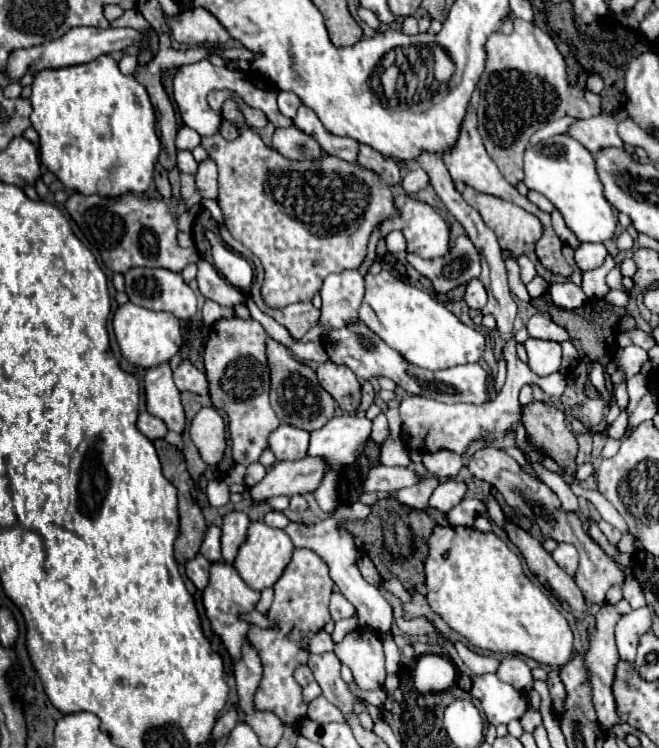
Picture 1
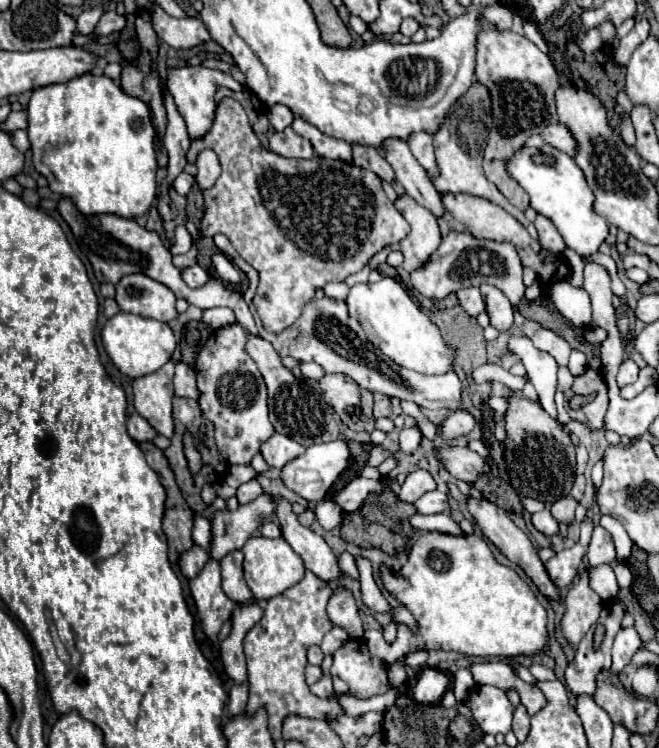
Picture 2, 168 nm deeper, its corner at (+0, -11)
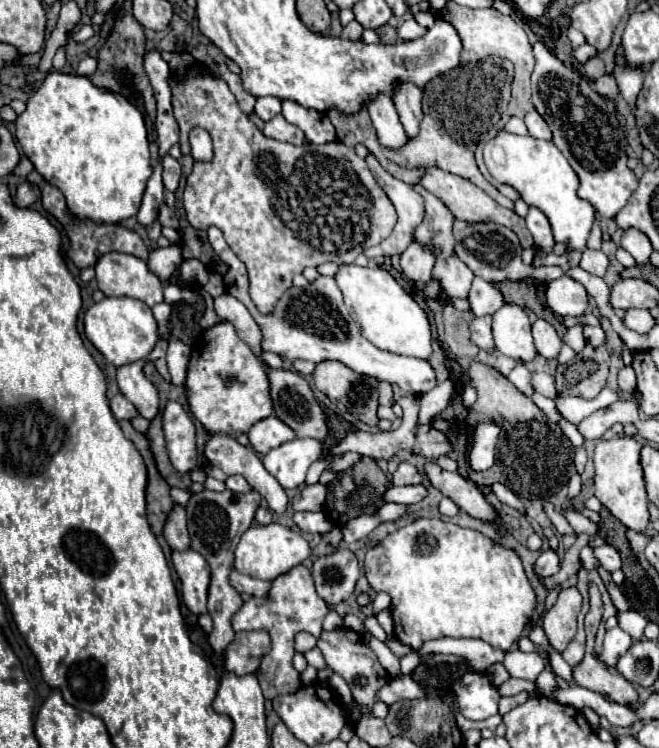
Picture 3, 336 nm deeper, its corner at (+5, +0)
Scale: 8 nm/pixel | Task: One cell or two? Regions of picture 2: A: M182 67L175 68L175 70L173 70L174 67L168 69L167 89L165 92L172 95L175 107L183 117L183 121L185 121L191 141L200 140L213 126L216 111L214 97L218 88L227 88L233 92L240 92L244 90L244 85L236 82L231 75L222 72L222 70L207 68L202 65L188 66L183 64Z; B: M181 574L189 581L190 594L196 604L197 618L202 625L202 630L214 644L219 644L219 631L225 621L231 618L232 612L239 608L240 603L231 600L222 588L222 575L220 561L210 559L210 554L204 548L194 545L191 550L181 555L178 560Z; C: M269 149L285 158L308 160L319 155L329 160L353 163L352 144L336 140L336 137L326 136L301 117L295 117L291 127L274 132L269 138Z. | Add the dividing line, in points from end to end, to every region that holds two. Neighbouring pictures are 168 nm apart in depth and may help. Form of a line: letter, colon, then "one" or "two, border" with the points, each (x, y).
A: one
B: two, border (209, 558), (197, 575), (190, 581)
C: two, border (290, 128), (304, 137), (316, 154)

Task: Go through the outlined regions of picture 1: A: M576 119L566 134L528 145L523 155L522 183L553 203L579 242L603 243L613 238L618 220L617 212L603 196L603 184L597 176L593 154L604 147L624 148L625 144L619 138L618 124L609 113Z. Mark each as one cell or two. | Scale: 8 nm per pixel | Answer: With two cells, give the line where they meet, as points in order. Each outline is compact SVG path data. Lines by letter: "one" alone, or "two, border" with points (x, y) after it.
A: two, border (565, 134), (578, 140), (592, 154)

